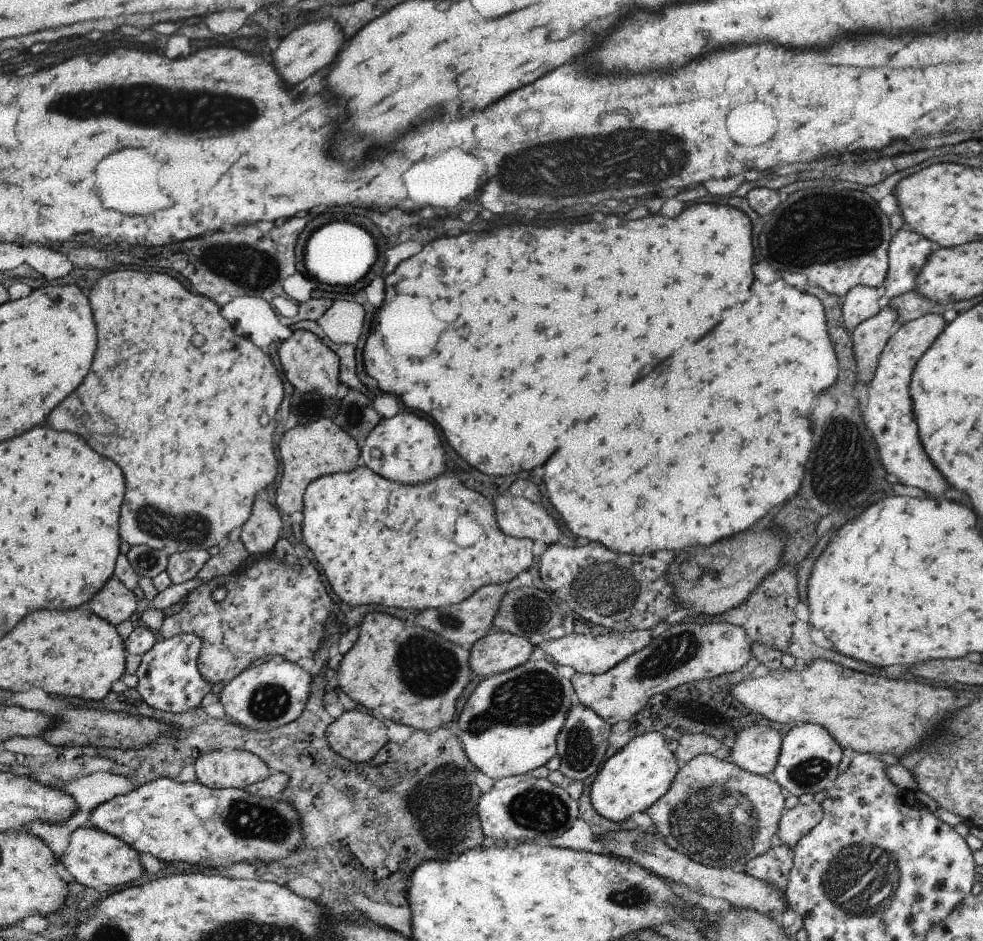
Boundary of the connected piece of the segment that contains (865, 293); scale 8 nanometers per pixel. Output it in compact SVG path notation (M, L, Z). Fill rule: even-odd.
M853 286L843 298L841 298L841 316L845 328L851 332L857 324L863 320L873 318L881 310L881 300L877 298L875 288L869 286Z

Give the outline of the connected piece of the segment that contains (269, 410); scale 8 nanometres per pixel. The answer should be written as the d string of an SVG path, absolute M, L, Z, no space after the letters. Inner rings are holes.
M133 270L107 272L95 282L87 298L89 298L91 316L93 316L95 334L97 334L95 356L93 356L89 374L75 388L75 392L71 392L59 406L55 406L49 412L47 416L49 428L67 430L81 436L89 444L89 448L93 448L93 438L95 438L95 452L111 458L121 468L125 476L125 496L119 508L119 538L125 540L131 548L149 546L169 556L173 552L207 550L211 546L217 546L235 526L243 526L243 522L247 522L249 508L255 494L261 488L265 488L269 482L273 482L277 474L277 460L273 452L273 426L275 426L273 416L281 402L283 388L281 388L281 380L277 376L273 362L259 348L255 348L247 338L241 340L233 334L231 326L219 314L219 308L215 302L211 306L211 300L197 294L195 296L189 294L175 278L163 272L151 272L151 274L133 272ZM259 418L267 418L267 422L261 424Z

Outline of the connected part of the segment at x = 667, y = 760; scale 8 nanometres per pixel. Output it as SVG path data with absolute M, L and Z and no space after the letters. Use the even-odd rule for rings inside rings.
M645 732L631 738L621 750L615 750L599 768L591 784L591 806L607 820L621 822L635 812L649 810L671 786L679 764L675 754L667 750L667 740L659 732Z

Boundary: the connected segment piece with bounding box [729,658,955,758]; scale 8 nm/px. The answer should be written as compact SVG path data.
M813 660L801 670L783 670L783 672L755 672L749 678L737 678L739 680L735 686L731 686L729 694L733 700L737 700L747 712L757 712L759 716L779 722L779 724L795 724L799 722L815 722L823 726L831 738L841 746L841 748L851 748L861 754L893 754L895 758L901 756L901 752L909 752L919 744L919 740L927 734L927 728L939 718L943 718L949 710L953 710L955 700L953 694L947 688L933 688L923 682L915 680L889 680L881 676L869 676L861 672L847 670L839 664L827 662L827 660Z

